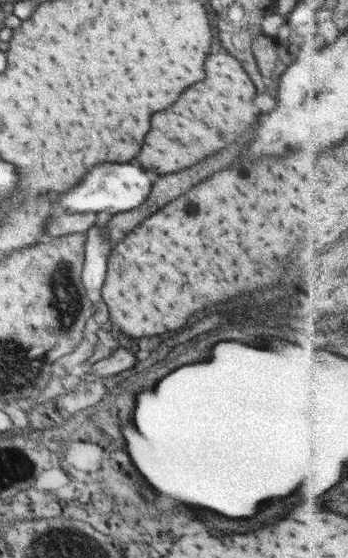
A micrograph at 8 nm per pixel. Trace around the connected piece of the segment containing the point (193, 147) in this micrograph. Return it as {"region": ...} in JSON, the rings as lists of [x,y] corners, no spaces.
{"region":[[[209,55],[205,61],[205,79],[193,83],[177,103],[161,113],[151,115],[151,131],[137,155],[141,167],[153,173],[175,173],[185,169],[217,149],[233,143],[257,119],[259,109],[253,105],[255,85],[231,55]]]}

